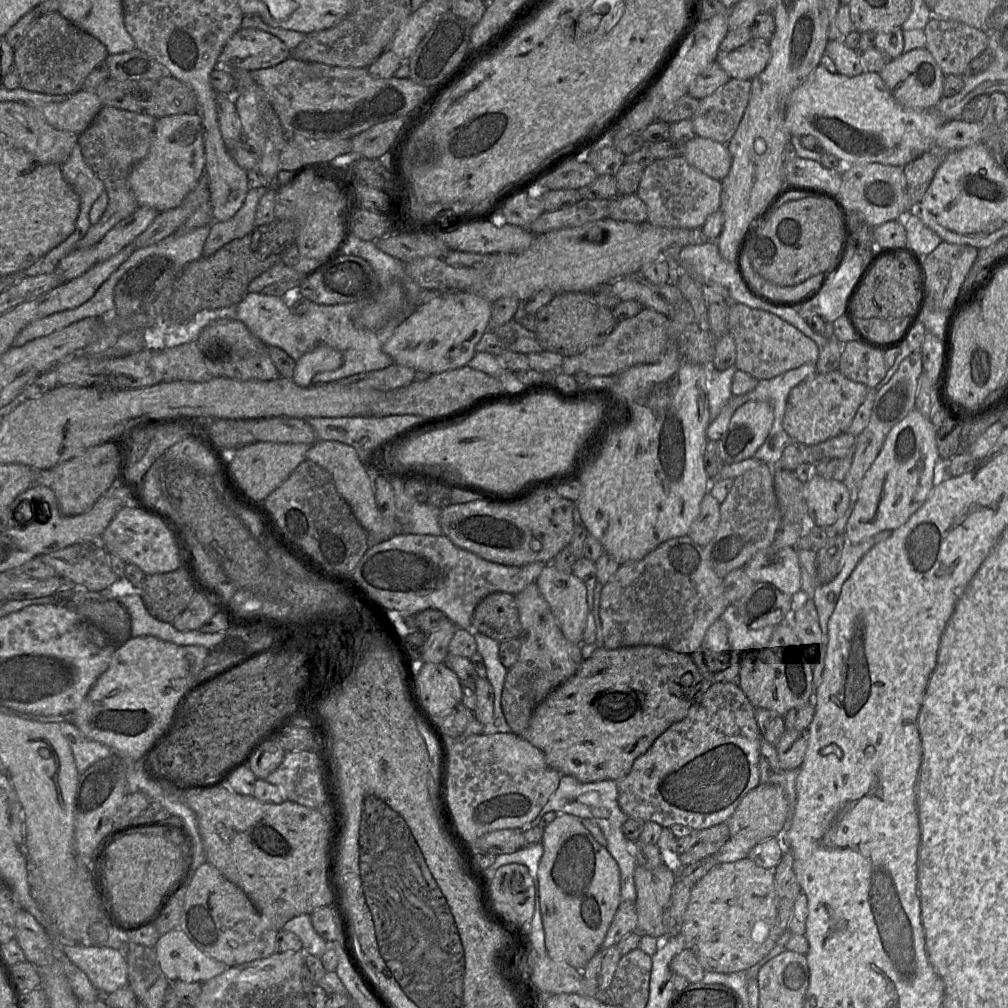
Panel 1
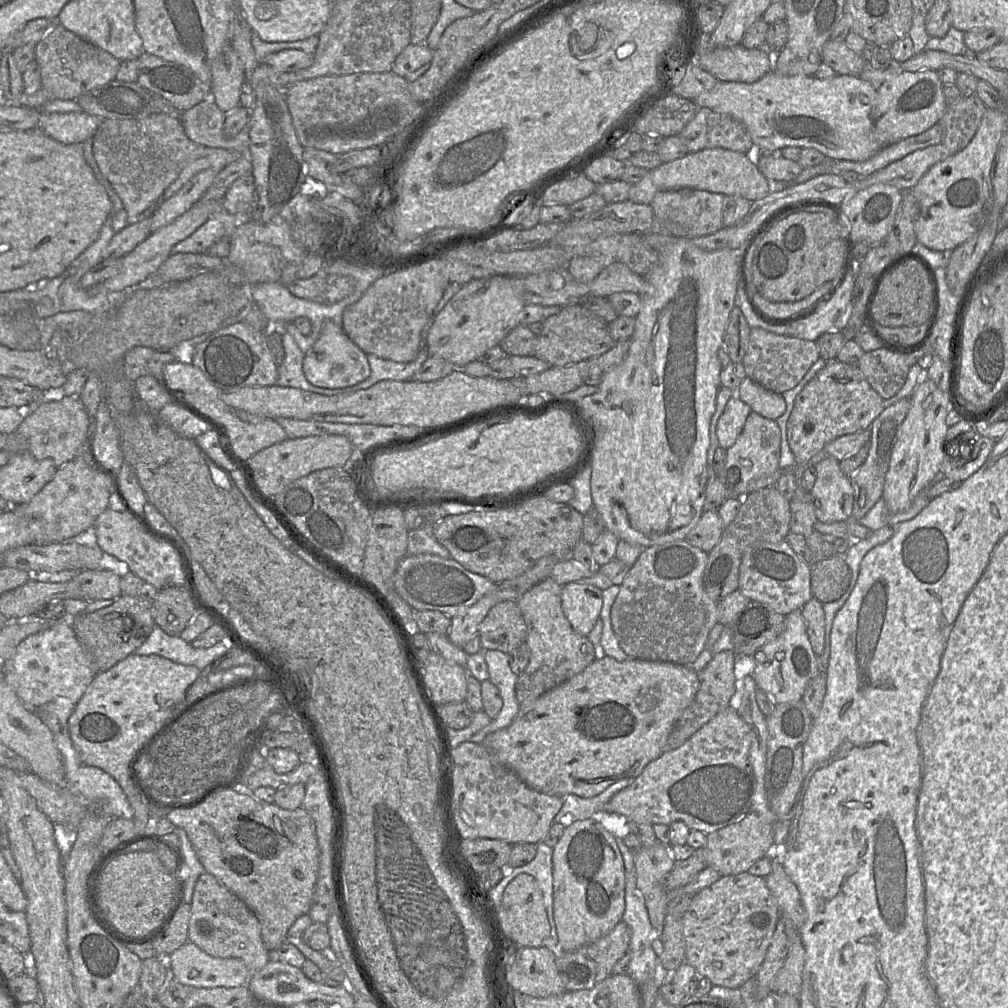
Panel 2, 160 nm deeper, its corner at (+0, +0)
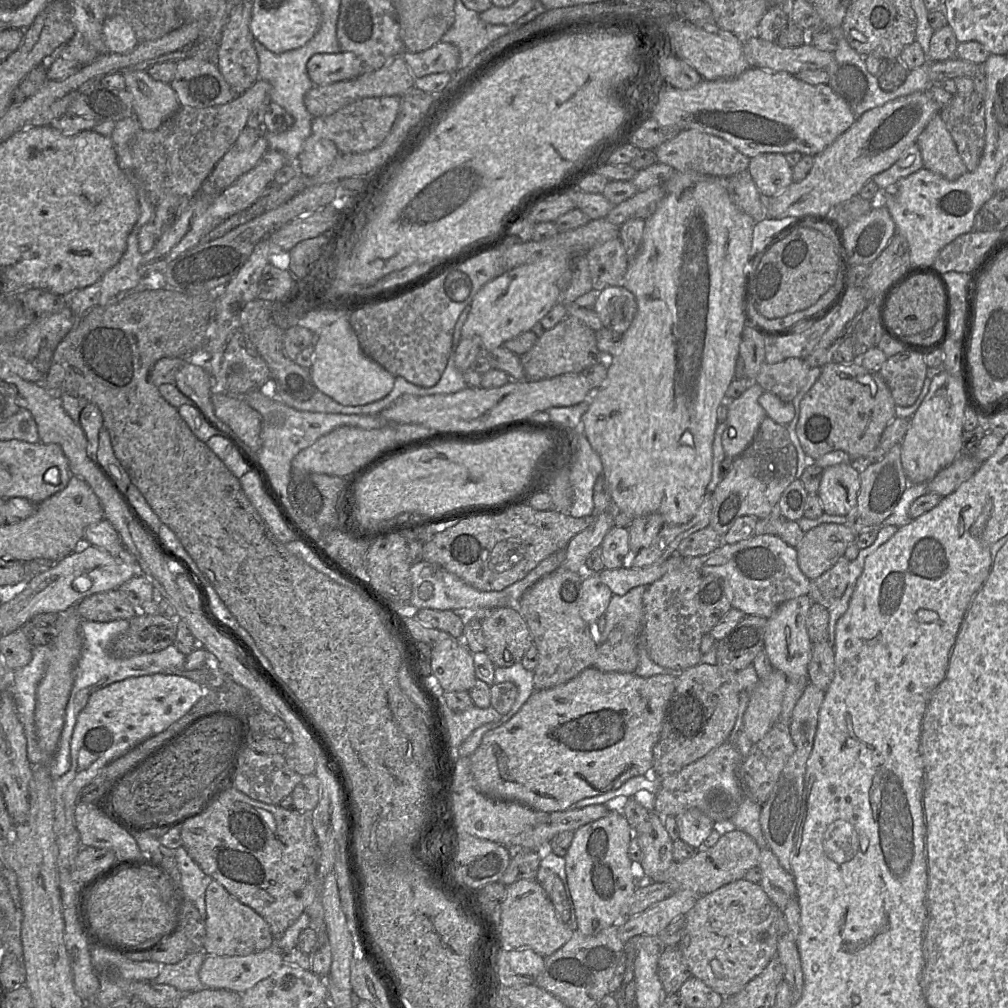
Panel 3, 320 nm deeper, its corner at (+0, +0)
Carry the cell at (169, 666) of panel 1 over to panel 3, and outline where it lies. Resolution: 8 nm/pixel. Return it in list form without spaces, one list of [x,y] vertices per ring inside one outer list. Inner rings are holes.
[[[164,673],[129,677],[96,690],[90,695],[86,706],[77,716],[70,743],[70,768],[64,775],[53,778],[54,833],[58,848],[57,867],[61,893],[61,908],[65,925],[64,942],[75,991],[85,1004],[91,1002],[97,994],[99,990],[99,980],[91,964],[89,945],[78,925],[76,917],[76,890],[79,884],[72,880],[71,871],[76,855],[83,846],[81,845],[79,833],[75,826],[75,806],[79,801],[82,789],[88,785],[108,763],[130,751],[144,740],[167,729],[171,724],[184,716],[204,693],[205,687],[199,683],[180,675]]]

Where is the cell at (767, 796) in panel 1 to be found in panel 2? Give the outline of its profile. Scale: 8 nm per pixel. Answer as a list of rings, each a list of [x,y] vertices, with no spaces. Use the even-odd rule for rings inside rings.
[[[752,811],[737,822],[708,834],[707,838],[706,864],[722,876],[748,872],[756,861],[775,850],[774,824],[764,821]]]

